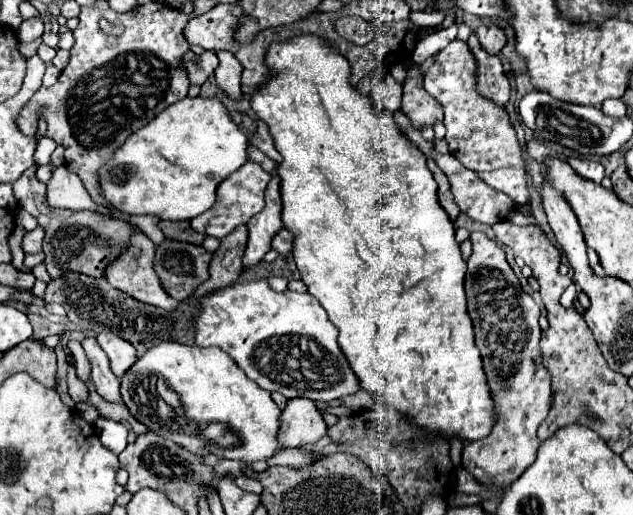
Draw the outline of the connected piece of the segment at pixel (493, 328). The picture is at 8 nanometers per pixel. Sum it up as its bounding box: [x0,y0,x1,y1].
[463,231,551,489]

